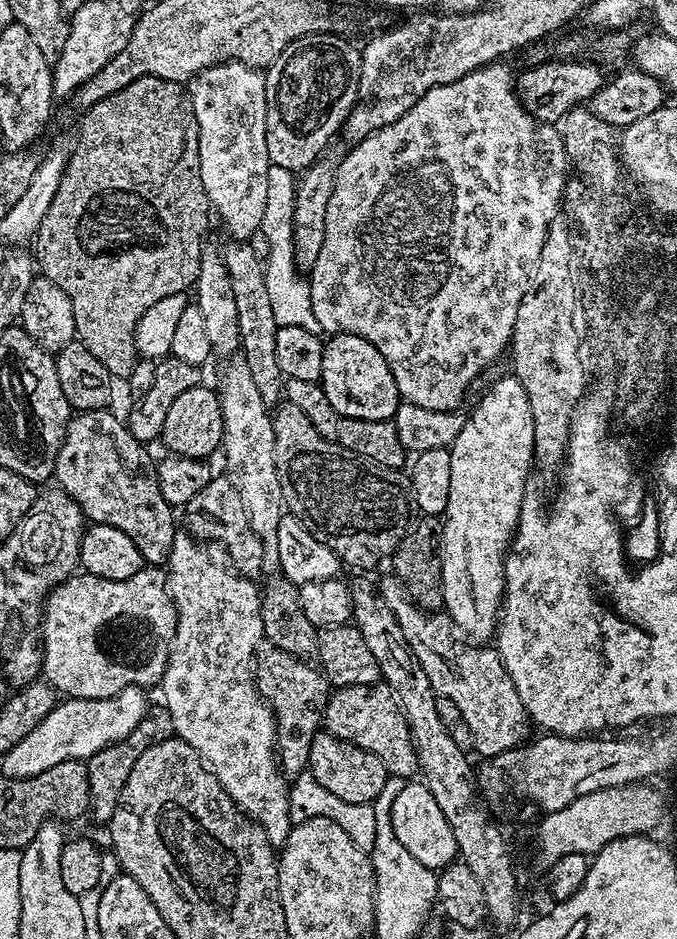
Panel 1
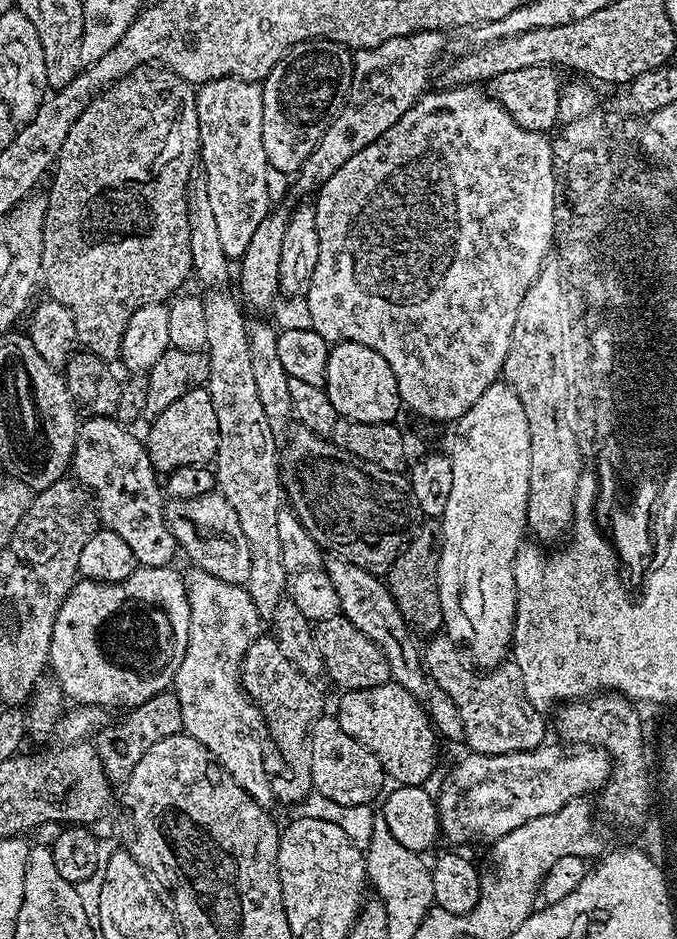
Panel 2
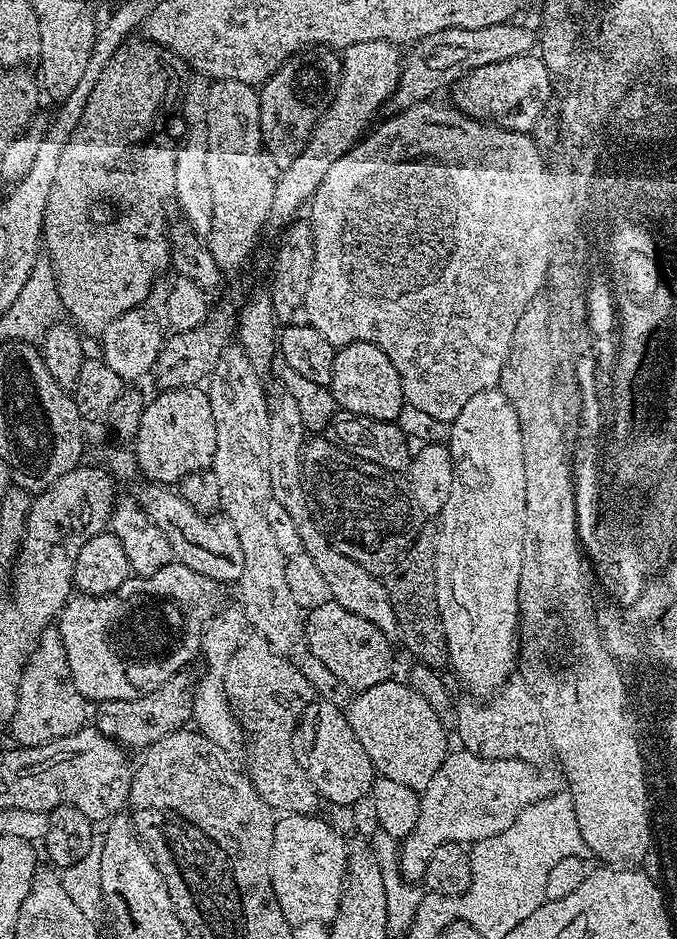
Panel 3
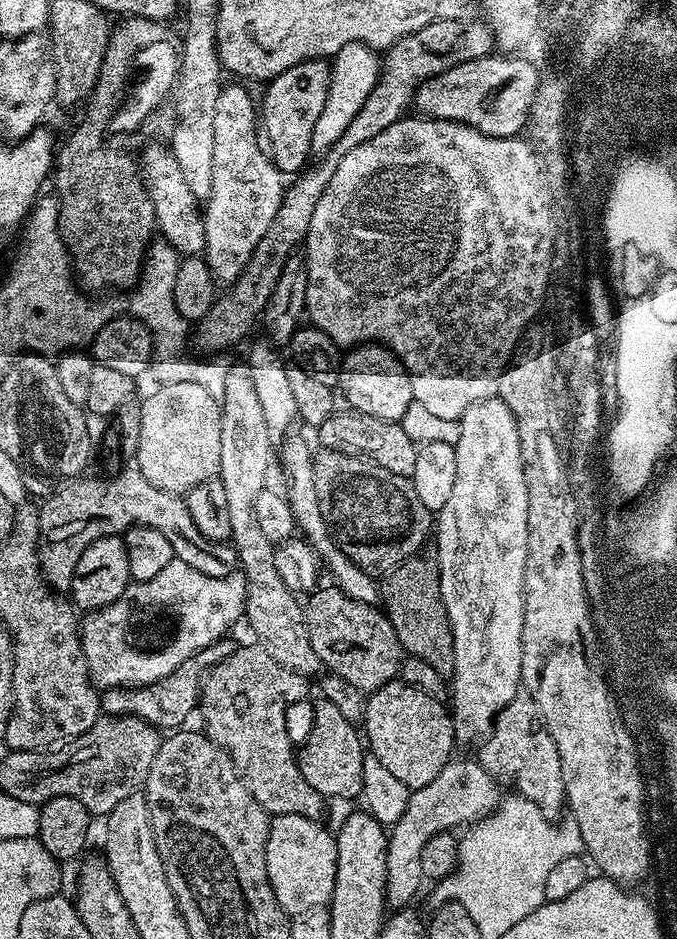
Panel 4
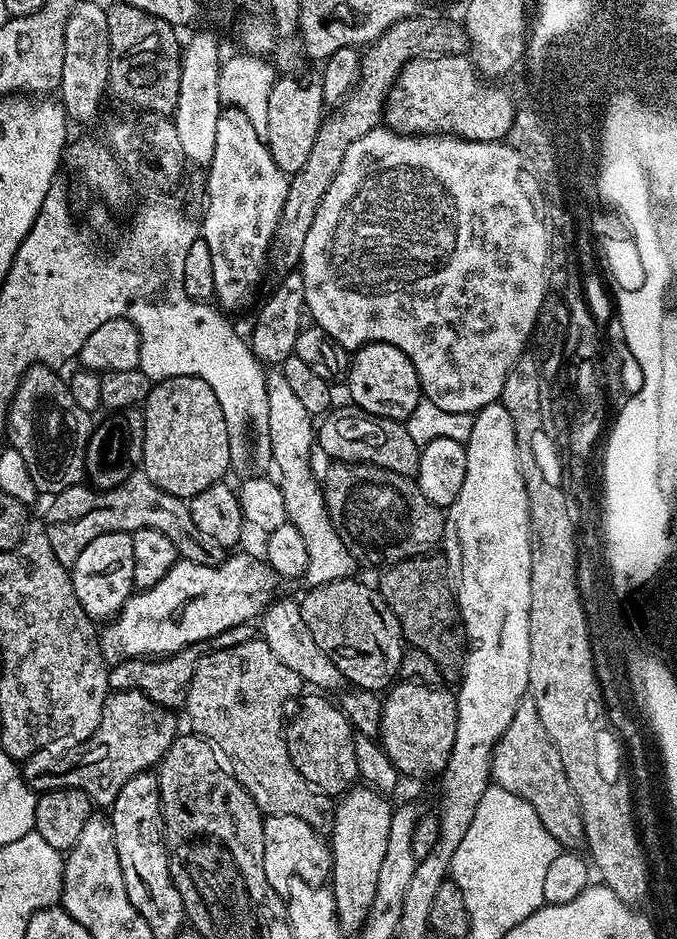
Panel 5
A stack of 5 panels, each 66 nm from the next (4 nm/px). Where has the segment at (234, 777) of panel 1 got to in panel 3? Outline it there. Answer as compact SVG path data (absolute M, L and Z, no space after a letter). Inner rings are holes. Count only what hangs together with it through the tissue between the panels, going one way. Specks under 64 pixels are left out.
M239 606L224 608L211 620L212 617L203 629L199 655L202 660L204 656L209 670L216 672L216 676L208 676L200 685L198 683L195 685L192 694L192 720L200 733L206 738L210 738L210 742L222 746L222 750L232 754L235 753L235 748L243 742L246 729L228 702L228 696L224 693L224 677L220 673L223 673L224 667L230 662L234 650L238 650L238 646L243 644L246 639L244 610Z

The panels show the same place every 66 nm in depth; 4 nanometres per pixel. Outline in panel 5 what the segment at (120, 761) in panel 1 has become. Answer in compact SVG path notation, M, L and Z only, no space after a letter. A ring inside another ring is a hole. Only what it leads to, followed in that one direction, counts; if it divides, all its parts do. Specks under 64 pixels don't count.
M251 623L239 624L214 638L204 640L200 644L191 644L189 648L183 648L172 656L163 658L141 658L138 660L124 660L115 665L108 673L108 683L113 689L138 688L145 692L156 704L173 710L179 709L188 699L188 683L194 678L194 670L203 656L218 650L230 650L230 646L238 646L242 642L253 639L254 628Z

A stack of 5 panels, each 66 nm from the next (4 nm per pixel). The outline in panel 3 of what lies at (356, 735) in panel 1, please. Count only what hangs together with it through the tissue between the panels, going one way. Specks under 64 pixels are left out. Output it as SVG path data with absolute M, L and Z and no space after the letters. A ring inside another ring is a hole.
M399 678L378 682L378 686L356 692L346 711L358 742L362 742L362 750L370 754L370 762L379 775L401 786L410 786L417 794L430 786L430 778L438 774L438 766L447 758L450 745L444 733L446 726L418 690Z

